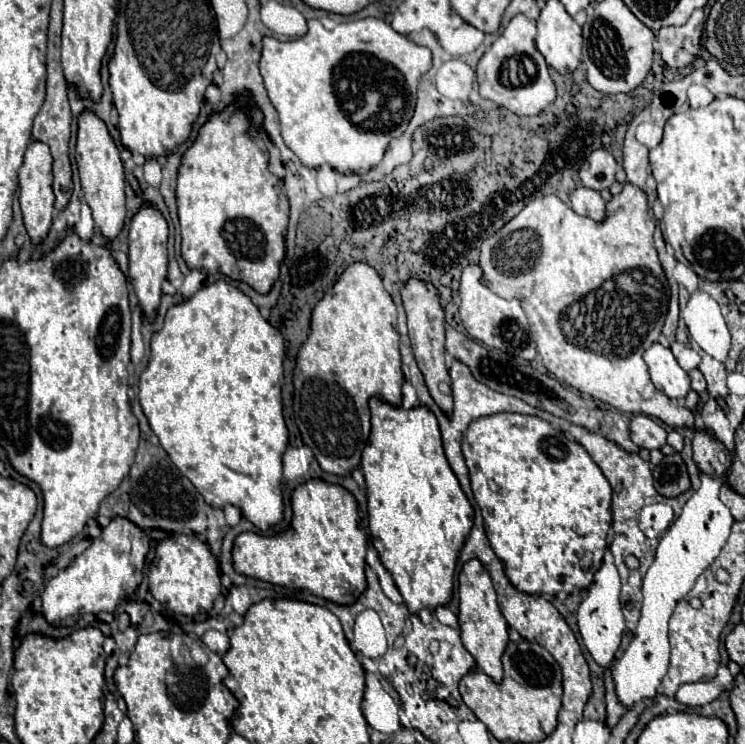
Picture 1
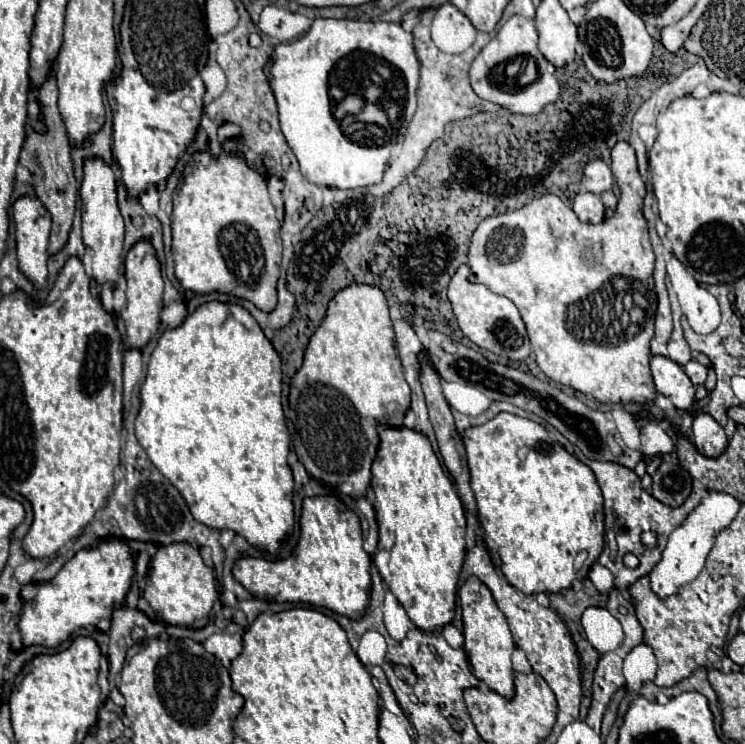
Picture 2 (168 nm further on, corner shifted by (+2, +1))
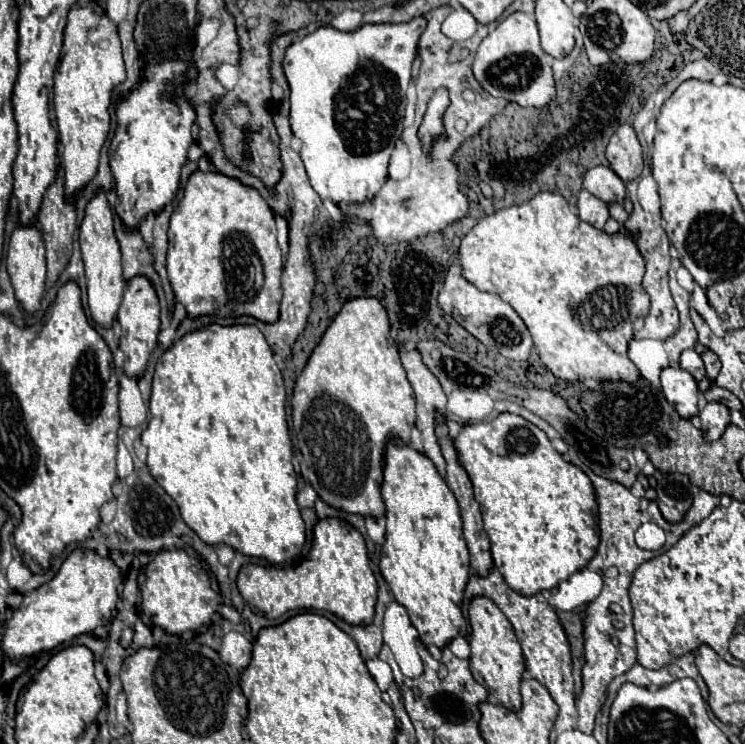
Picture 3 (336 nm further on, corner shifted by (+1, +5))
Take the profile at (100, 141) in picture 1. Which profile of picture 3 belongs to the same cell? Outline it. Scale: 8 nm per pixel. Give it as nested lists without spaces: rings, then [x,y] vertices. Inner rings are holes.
[[[98,188],[96,196],[88,202],[84,220],[80,224],[80,250],[84,258],[86,268],[86,286],[88,286],[88,306],[94,322],[102,326],[112,326],[112,320],[116,318],[118,306],[122,302],[122,292],[126,286],[126,280],[122,276],[120,266],[120,246],[114,234],[114,216],[112,208],[106,198],[106,190]]]

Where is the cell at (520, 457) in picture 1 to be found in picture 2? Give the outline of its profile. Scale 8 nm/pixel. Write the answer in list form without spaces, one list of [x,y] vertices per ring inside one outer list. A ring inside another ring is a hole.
[[[507,412],[497,414],[481,426],[465,430],[463,444],[467,450],[471,488],[477,498],[483,536],[493,564],[505,574],[507,582],[523,594],[551,594],[569,588],[573,580],[583,580],[605,546],[603,494],[591,468],[553,442],[541,424]],[[579,552],[587,552],[587,560],[577,572],[573,562]]]

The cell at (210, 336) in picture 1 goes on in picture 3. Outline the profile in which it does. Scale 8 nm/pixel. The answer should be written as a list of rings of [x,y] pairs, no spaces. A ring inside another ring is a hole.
[[[208,324],[200,330],[188,332],[178,342],[174,342],[156,362],[154,378],[152,378],[152,398],[150,398],[150,422],[146,430],[142,432],[142,444],[148,448],[148,468],[150,474],[156,478],[160,486],[178,502],[180,514],[184,522],[206,542],[206,544],[218,544],[226,542],[234,550],[246,554],[246,556],[258,556],[266,558],[268,562],[282,564],[292,560],[302,552],[302,546],[306,542],[304,534],[304,522],[300,518],[300,510],[296,504],[296,472],[292,466],[292,440],[288,432],[286,422],[286,392],[282,382],[282,372],[274,360],[274,354],[264,338],[264,334],[256,328],[256,324],[234,324],[234,326],[220,326],[220,324]]]

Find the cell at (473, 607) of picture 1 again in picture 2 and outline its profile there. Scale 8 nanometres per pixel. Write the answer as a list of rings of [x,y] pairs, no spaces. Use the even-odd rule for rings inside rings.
[[[471,576],[459,590],[461,598],[461,610],[463,610],[463,626],[465,626],[465,654],[469,658],[469,666],[477,680],[485,682],[489,690],[513,698],[513,666],[511,666],[511,654],[515,650],[515,642],[507,624],[507,618],[501,614],[501,610],[495,606],[495,600],[489,592],[489,588],[479,582],[475,576]]]

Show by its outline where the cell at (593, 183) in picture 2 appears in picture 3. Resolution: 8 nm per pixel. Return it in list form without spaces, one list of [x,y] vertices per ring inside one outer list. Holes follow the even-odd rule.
[[[594,166],[584,174],[584,188],[598,196],[604,202],[622,202],[624,200],[624,182],[608,166]]]

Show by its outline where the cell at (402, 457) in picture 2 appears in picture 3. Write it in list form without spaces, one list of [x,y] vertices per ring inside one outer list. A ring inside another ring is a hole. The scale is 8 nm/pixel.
[[[392,438],[386,446],[384,482],[380,490],[386,504],[386,542],[382,544],[380,552],[380,572],[390,586],[394,600],[408,610],[410,620],[420,634],[420,640],[426,646],[436,644],[438,648],[442,648],[452,638],[466,636],[466,622],[460,606],[464,598],[464,586],[470,576],[470,556],[466,540],[462,536],[462,516],[458,510],[458,502],[446,480],[438,474],[434,462],[400,438]]]

